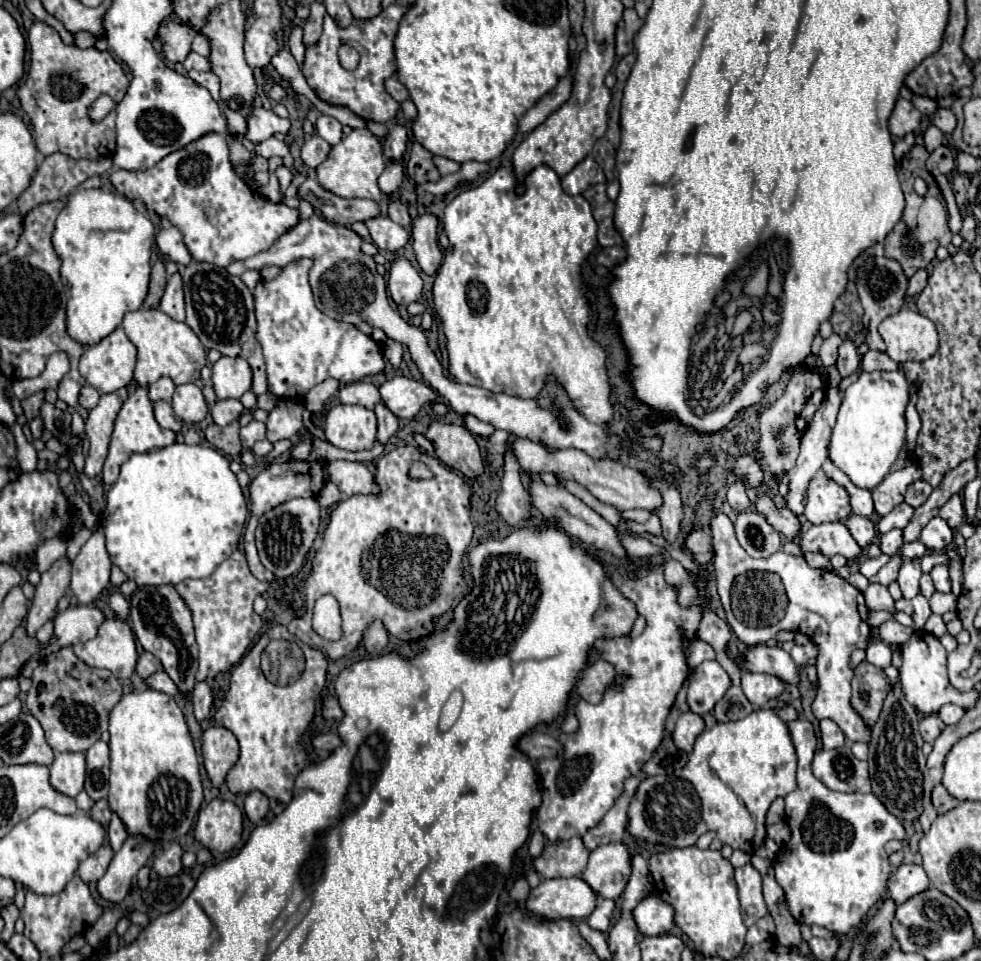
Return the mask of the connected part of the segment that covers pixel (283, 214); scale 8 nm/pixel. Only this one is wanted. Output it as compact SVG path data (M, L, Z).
M212 133L190 143L186 149L166 155L152 169L116 169L110 173L110 183L126 199L140 203L148 213L156 213L174 225L182 233L194 261L228 267L232 261L268 251L268 247L272 247L288 227L296 227L300 219L298 209L264 201L250 189L232 171L228 153L226 139Z

